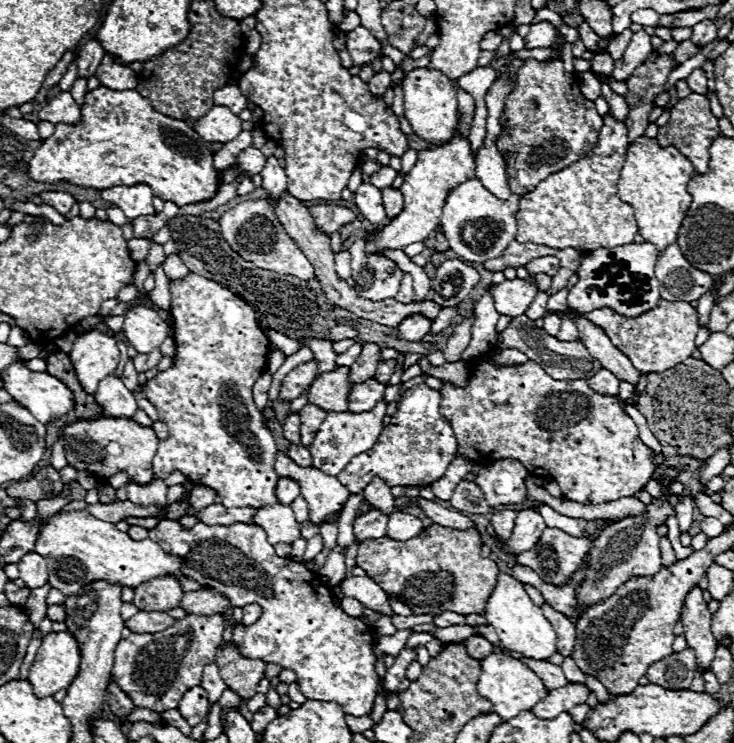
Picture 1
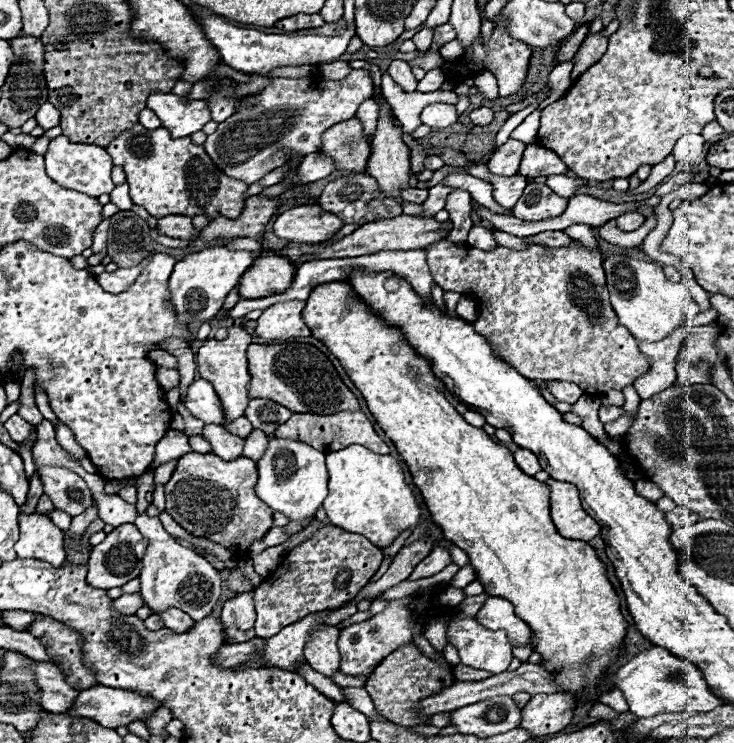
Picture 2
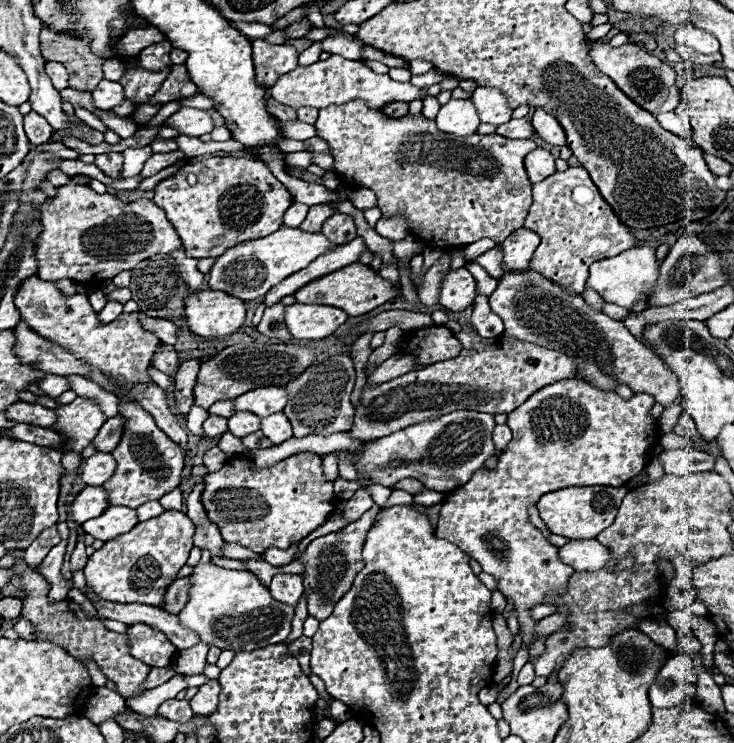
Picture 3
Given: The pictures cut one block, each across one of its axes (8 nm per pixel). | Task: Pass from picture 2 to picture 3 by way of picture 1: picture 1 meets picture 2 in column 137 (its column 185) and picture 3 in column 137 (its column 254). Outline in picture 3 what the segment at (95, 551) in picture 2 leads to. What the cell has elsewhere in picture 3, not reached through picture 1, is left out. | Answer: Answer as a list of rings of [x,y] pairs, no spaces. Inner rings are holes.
[[[166,510],[156,518],[140,522],[120,538],[108,540],[104,548],[96,550],[84,566],[86,582],[104,600],[162,608],[168,586],[178,578],[178,572],[186,562],[184,556],[176,556],[176,538],[192,538],[192,534],[194,524],[184,512]],[[138,622],[128,626],[128,648],[134,658],[140,658],[144,664],[152,668],[166,668],[172,664],[176,656],[176,648],[166,638],[164,632]]]

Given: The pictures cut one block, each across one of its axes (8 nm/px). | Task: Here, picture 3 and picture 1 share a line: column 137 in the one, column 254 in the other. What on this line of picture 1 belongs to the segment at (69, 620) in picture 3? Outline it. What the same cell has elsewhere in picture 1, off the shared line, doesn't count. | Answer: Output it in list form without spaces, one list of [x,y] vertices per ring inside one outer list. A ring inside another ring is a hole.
[[[232,640],[218,646],[214,662],[230,690],[238,692],[242,698],[252,698],[256,694],[256,686],[264,678],[266,662],[244,658]]]

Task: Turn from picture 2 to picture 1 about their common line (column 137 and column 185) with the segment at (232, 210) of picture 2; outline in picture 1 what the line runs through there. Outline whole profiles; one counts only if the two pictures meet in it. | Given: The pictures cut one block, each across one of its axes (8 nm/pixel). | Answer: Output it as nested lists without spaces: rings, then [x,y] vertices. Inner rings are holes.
[[[100,86],[100,88],[90,90],[90,92],[84,94],[84,104],[80,106],[80,112],[82,112],[82,118],[80,118],[78,124],[56,124],[54,134],[52,134],[48,140],[42,142],[42,146],[36,150],[34,158],[32,158],[30,164],[28,164],[28,176],[30,176],[30,178],[34,178],[36,182],[68,180],[68,182],[72,182],[72,184],[90,186],[90,188],[100,188],[100,190],[112,188],[112,186],[134,186],[134,184],[142,182],[142,184],[148,184],[148,186],[152,188],[152,192],[154,192],[156,196],[160,196],[164,202],[172,200],[172,202],[176,202],[178,206],[202,202],[202,200],[208,200],[208,198],[212,198],[212,196],[216,194],[216,190],[218,190],[218,172],[214,170],[214,162],[212,162],[214,158],[212,158],[210,144],[204,142],[204,140],[202,140],[192,128],[188,128],[184,122],[180,122],[180,120],[176,120],[176,118],[168,118],[168,116],[156,112],[154,106],[152,106],[152,102],[150,102],[148,98],[142,98],[136,90],[122,90],[122,92],[120,92],[120,90],[110,90],[110,88]]]

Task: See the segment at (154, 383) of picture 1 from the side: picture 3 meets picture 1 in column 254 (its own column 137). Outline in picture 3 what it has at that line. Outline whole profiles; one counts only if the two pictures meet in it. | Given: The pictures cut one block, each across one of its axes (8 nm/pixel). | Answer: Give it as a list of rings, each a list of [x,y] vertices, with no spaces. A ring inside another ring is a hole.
[[[38,276],[28,278],[14,298],[16,308],[22,314],[22,322],[34,328],[38,334],[52,338],[62,348],[72,352],[76,358],[84,360],[90,366],[100,368],[102,372],[126,380],[126,382],[148,382],[148,368],[152,366],[154,350],[160,346],[156,334],[144,330],[138,322],[140,312],[136,314],[120,314],[118,320],[102,326],[98,324],[96,312],[88,302],[88,294],[64,296],[56,290],[56,286],[48,280],[40,280]],[[120,398],[120,414],[126,416],[126,426],[120,444],[112,452],[118,466],[114,476],[102,488],[108,492],[114,506],[138,508],[144,502],[160,500],[164,494],[180,486],[184,470],[184,452],[156,426],[154,418],[138,404]]]

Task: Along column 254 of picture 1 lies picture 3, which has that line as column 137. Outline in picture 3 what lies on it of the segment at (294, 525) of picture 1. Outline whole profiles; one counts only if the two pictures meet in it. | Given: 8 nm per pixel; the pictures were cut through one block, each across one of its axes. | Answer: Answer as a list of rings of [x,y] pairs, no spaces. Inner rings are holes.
[[[110,506],[100,518],[92,518],[82,524],[86,534],[92,534],[96,540],[106,542],[108,538],[118,538],[120,534],[126,534],[136,526],[138,514],[132,508],[126,506]]]

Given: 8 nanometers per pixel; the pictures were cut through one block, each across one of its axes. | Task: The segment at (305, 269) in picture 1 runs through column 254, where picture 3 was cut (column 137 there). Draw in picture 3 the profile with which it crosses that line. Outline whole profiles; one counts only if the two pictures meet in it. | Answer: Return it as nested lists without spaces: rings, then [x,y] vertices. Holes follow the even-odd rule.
[[[68,182],[58,194],[40,208],[44,230],[36,242],[36,258],[40,260],[38,278],[88,282],[88,288],[100,288],[104,280],[114,278],[122,270],[132,270],[142,260],[156,254],[170,254],[180,246],[174,226],[152,200],[122,202],[112,194],[96,194],[88,186]]]

